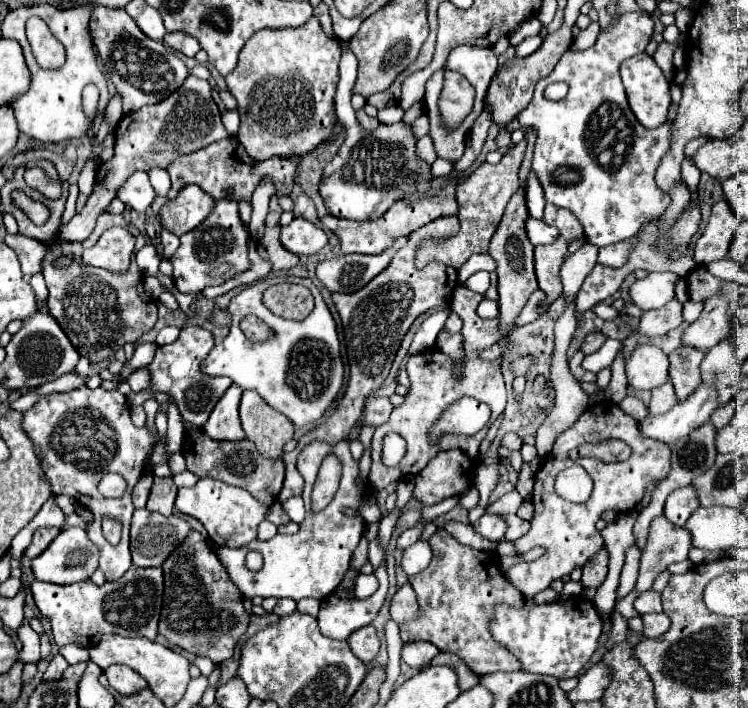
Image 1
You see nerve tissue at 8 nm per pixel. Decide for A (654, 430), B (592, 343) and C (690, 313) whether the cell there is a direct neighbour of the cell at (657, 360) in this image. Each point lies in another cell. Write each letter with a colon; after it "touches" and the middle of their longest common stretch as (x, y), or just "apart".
A: apart
B: apart
C: apart

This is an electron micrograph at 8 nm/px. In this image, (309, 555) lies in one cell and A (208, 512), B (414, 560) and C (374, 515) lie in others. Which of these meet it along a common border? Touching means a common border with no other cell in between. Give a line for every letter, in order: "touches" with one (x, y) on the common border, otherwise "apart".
A: touches (233, 546)
B: apart
C: touches (362, 507)

